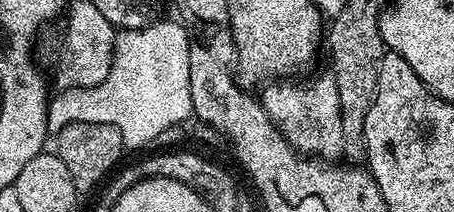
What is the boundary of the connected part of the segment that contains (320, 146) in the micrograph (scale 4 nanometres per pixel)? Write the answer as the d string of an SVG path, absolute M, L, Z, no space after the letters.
M324 71L301 85L295 85L294 82L292 79L280 79L265 84L264 94L259 94L258 97L260 104L297 153L329 163L339 162L344 157L342 103L338 99L338 83L334 75L330 71Z

